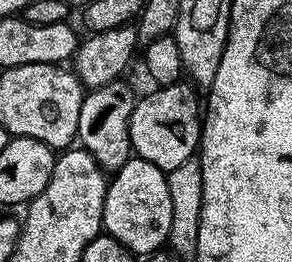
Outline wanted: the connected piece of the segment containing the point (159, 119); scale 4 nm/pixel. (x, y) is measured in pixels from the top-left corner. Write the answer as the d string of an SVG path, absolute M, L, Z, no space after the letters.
M182 81L166 87L157 87L153 89L150 95L144 96L142 94L138 98L129 122L129 146L136 158L151 161L151 165L155 165L161 171L168 173L179 169L179 165L183 165L183 161L192 159L198 154L203 126L203 103L202 100L201 103L197 100L196 93L198 94L188 82Z

